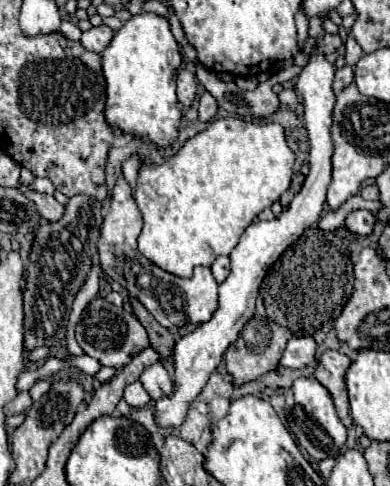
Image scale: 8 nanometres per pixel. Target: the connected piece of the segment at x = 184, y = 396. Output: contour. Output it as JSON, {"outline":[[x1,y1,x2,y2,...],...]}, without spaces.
{"outline":[[322,17,310,19,310,35,304,45,304,53,310,55,310,63,302,69,298,75,296,91,304,101,304,123,308,129,310,139,310,173,300,189,300,193,290,201,288,209,282,211,272,221,258,221,248,225,248,229,242,233,238,245,230,253,232,267,230,275,224,283,220,283,220,305,210,321,202,323,196,331,190,335,184,335,180,343,174,347,174,369,176,369,176,387,170,397,164,397,156,401,156,421,162,427,178,427,188,411,188,405,194,401,194,397,202,391,206,385,210,373,218,367,218,363,224,357,224,351,238,339,242,327,252,319,254,315,254,303,258,297,258,289,262,279,266,277,268,269,278,261,278,257,304,233,306,227,318,221,322,213,322,205,326,201,326,191,330,185,330,157,332,157,332,109,334,109,334,91,332,91,332,79,334,79,334,65,326,61,324,55,314,53,314,47,318,39,324,35,322,29]]}

